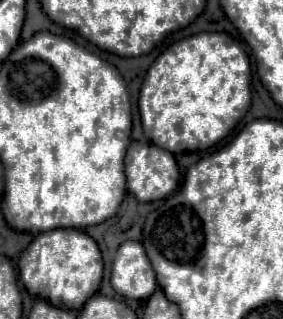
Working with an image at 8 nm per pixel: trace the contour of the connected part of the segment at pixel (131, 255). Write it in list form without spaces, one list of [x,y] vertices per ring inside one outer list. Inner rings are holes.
[[[124,241],[118,247],[110,281],[114,291],[128,299],[146,301],[154,293],[156,277],[142,243]]]

